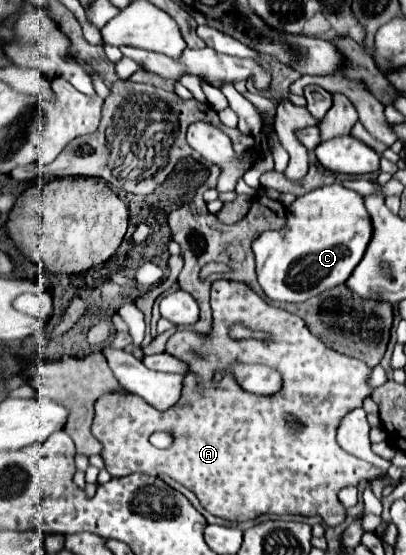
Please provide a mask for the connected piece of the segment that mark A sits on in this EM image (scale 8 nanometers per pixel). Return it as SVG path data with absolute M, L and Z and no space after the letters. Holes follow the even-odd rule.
M215 279L215 281L213 281L213 287L211 287L211 305L213 305L213 331L211 331L209 337L199 337L199 335L193 333L193 331L177 331L177 333L173 333L173 335L169 337L169 341L167 341L167 351L169 351L171 355L179 357L181 361L185 361L188 367L188 373L185 376L185 387L183 387L183 395L181 395L181 399L179 399L169 411L159 411L159 409L155 409L153 405L149 405L147 401L141 401L141 397L137 397L137 395L109 393L109 395L103 395L103 397L97 401L97 405L95 405L95 421L93 421L93 437L103 445L101 457L103 457L103 461L105 461L105 469L109 471L111 477L123 477L123 475L129 475L129 473L135 473L135 471L137 471L137 473L147 473L147 475L169 475L171 479L175 479L175 481L179 481L181 485L185 485L187 489L191 489L191 491L199 497L201 505L203 505L209 513L213 513L213 515L217 515L217 517L223 517L223 519L229 519L229 521L249 521L249 519L255 519L255 517L261 515L261 513L277 513L277 515L287 515L287 513L291 515L291 513L293 513L293 515L305 515L305 517L321 515L323 521L325 521L325 525L331 525L331 527L343 523L343 519L345 519L345 509L343 509L343 505L341 505L339 499L337 499L337 491L343 489L343 487L347 487L347 485L357 485L361 479L371 481L371 479L383 475L383 473L381 473L379 469L375 469L373 465L369 465L369 463L365 463L365 461L361 461L361 459L357 459L357 457L351 457L351 455L349 455L347 451L343 451L343 449L339 447L339 443L335 441L335 433L337 433L337 425L339 425L341 417L343 417L349 409L359 407L359 405L363 403L363 399L371 393L369 387L367 387L367 373L369 373L369 367L367 367L361 359L345 357L343 353L337 353L335 349L329 349L319 337L315 337L315 335L309 331L309 327L305 325L305 321L303 321L301 317L297 317L297 315L293 315L293 313L287 313L285 309L267 305L257 293L253 293L253 291L251 291L247 285L243 285L243 283L229 281L229 279ZM235 323L243 323L243 325L245 325L247 329L251 329L251 331L269 331L269 333L273 335L273 339L271 339L269 343L263 343L263 341L257 341L257 339L231 339L231 337L229 337L229 327L235 325ZM234 362L245 364L258 363L275 367L275 369L281 373L281 377L283 377L281 389L279 389L277 393L273 393L273 397L257 397L257 395L253 395L253 393L245 393L245 391L241 389L241 385L237 385L237 381L235 381L234 377L228 375L226 371L228 365ZM216 372L223 374L223 378L219 382L213 380L213 376ZM291 409L293 409L293 415L299 417L299 419L305 423L305 429L303 429L303 431L291 431L291 429L287 427L285 415L287 415ZM153 431L167 431L167 433L171 433L171 437L173 437L171 447L167 447L167 449L155 449L155 447L149 443L149 435L151 435Z

